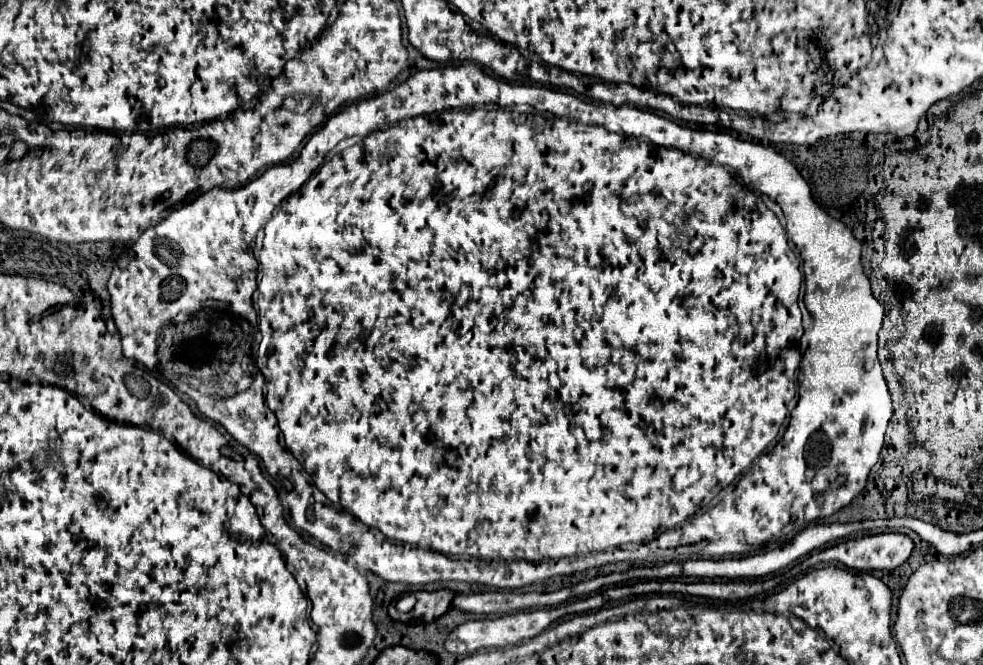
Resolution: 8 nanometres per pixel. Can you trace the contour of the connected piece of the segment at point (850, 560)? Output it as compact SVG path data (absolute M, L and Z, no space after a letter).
M879 533L879 535L865 535L859 539L849 539L843 541L839 545L833 545L829 549L823 549L819 553L815 553L809 563L829 563L829 561L839 561L843 565L847 565L849 569L857 569L857 571L875 571L875 569L895 569L901 563L905 563L909 559L913 551L913 541L903 535L903 533Z

